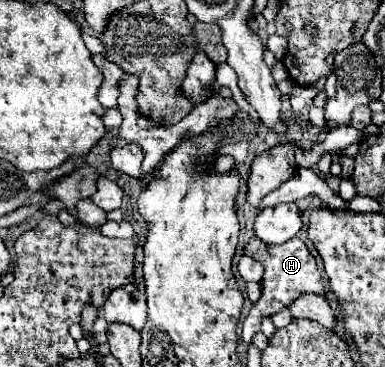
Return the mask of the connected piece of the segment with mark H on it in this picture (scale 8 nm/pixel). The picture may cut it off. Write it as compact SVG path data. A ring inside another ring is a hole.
M252 237L248 247L244 249L244 253L264 265L262 297L252 305L248 317L244 319L244 327L242 327L242 339L246 343L250 343L256 333L260 333L260 323L264 317L272 317L280 309L290 307L300 295L304 295L304 293L314 293L314 295L322 295L322 297L326 295L322 277L316 267L316 259L312 257L308 247L298 237L294 237L282 245L266 245L266 243L260 243L260 239Z

